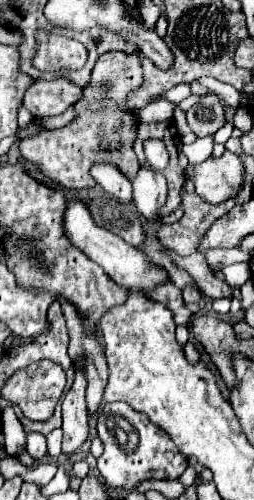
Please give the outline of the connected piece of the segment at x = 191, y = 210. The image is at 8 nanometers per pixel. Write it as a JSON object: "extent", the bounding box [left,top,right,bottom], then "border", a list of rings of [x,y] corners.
{"extent":[157,190,233,256],"border":[[[181,190],[181,198],[185,204],[185,214],[177,224],[159,226],[157,238],[163,242],[165,248],[173,250],[179,256],[193,254],[197,248],[197,240],[209,230],[213,220],[221,218],[229,208],[233,208],[233,200],[221,204],[209,204],[195,194],[195,190]]]}

